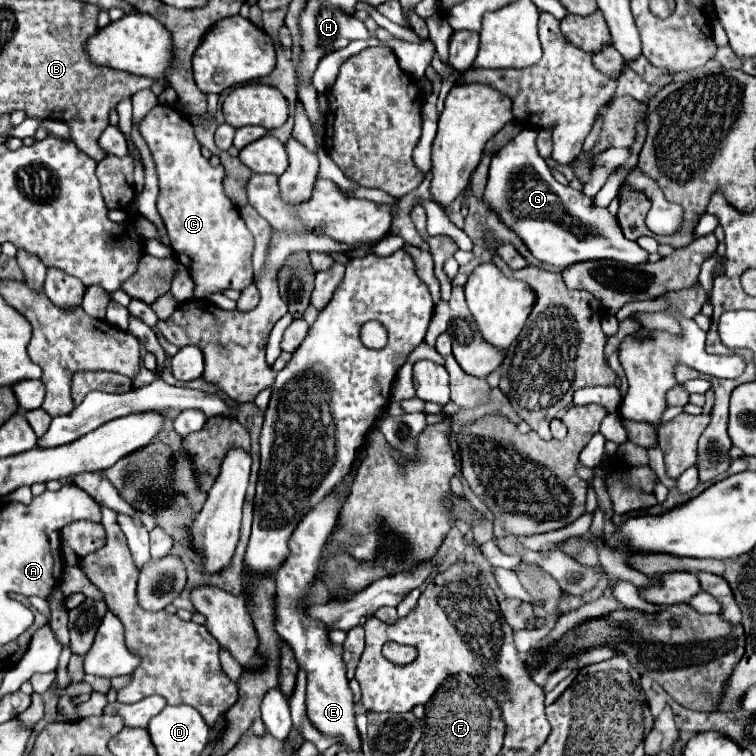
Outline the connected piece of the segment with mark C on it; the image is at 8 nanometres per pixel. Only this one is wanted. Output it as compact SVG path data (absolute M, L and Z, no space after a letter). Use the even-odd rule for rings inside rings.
M156 105L138 123L138 131L152 153L158 173L158 213L164 219L178 261L188 267L196 285L194 297L206 299L212 293L226 289L242 291L248 287L254 281L254 237L224 193L224 167L212 167L210 161L202 157L190 119L176 107Z

